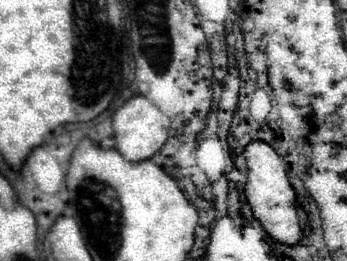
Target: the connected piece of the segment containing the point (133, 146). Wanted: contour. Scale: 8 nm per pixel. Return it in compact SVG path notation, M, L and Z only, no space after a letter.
M136 94L124 102L124 106L120 106L114 112L112 118L112 126L114 126L114 140L116 140L116 150L130 162L138 162L138 160L146 160L152 154L156 154L166 138L168 138L168 128L170 128L170 118L144 94Z

